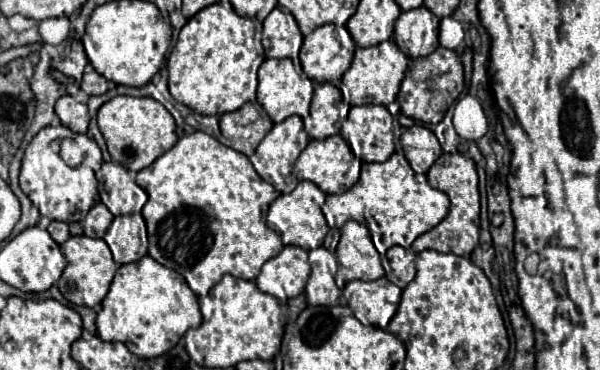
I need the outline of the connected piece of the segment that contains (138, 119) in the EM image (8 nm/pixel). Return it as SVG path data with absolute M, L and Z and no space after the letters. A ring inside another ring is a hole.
M115 96L99 108L97 122L103 138L107 140L107 148L113 162L119 162L131 172L147 168L155 158L159 158L177 142L175 120L165 110L165 106L153 98Z

